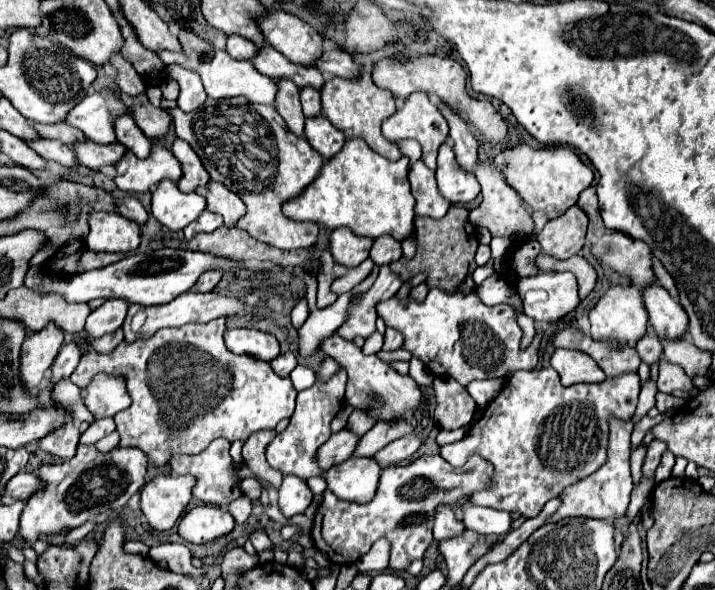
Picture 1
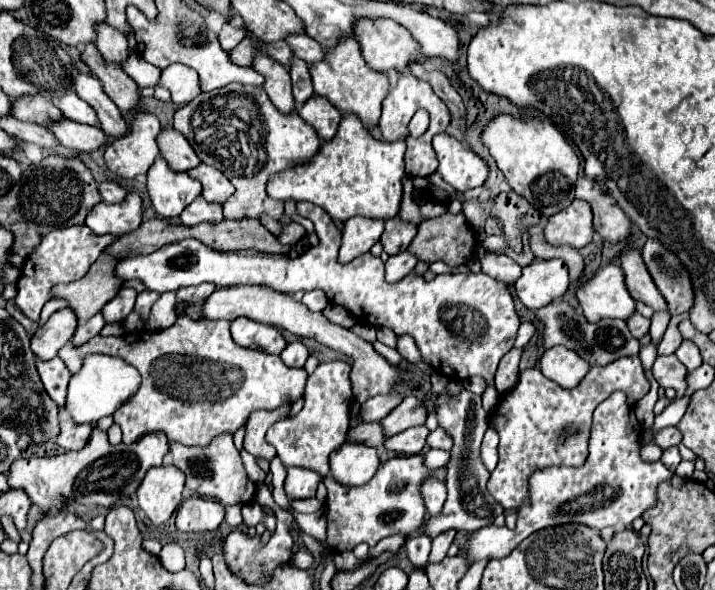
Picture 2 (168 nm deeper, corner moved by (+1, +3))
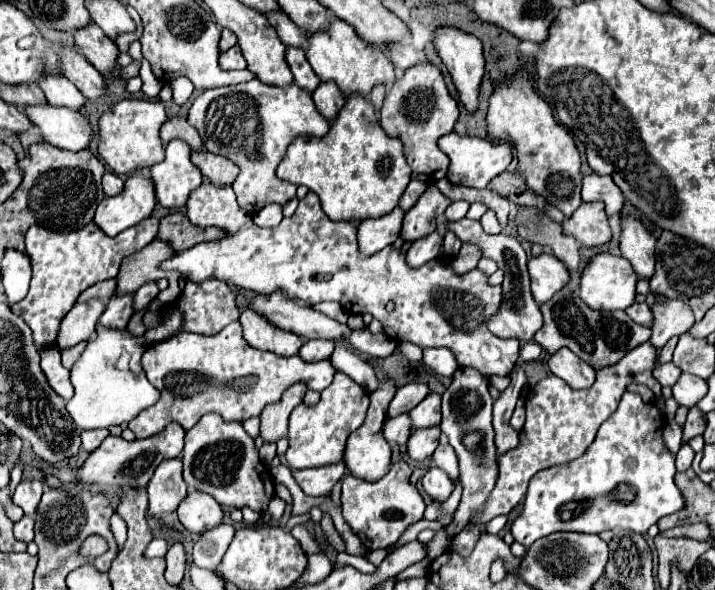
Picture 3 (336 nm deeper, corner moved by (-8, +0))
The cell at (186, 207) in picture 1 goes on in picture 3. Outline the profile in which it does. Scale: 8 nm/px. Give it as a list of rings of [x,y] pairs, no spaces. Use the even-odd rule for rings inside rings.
[[[177,141],[167,145],[163,163],[151,167],[157,201],[167,209],[179,209],[189,201],[189,195],[203,183],[201,171],[189,159],[187,143]]]

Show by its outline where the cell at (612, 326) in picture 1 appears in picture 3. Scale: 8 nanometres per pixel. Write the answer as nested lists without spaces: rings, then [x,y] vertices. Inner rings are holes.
[[[599,253],[583,269],[579,297],[595,311],[625,311],[635,303],[635,283],[635,271],[627,259],[611,253]]]

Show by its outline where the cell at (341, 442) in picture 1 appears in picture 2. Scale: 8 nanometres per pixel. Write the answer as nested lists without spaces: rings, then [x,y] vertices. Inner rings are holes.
[[[362,422],[360,426],[350,430],[348,438],[356,440],[356,442],[362,442],[366,446],[380,446],[380,444],[386,442],[386,436],[384,436],[384,430],[382,430],[380,422]]]

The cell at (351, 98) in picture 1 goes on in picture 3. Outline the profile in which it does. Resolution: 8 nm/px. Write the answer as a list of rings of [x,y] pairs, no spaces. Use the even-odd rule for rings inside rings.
[[[335,15],[331,19],[329,31],[307,33],[307,41],[309,41],[309,47],[305,53],[307,53],[307,59],[313,67],[313,71],[317,73],[317,77],[325,83],[333,81],[345,97],[355,95],[355,93],[361,97],[367,97],[375,85],[391,87],[391,83],[395,81],[395,71],[393,71],[391,59],[383,51],[379,51],[377,47],[363,43],[355,35],[353,27],[349,23],[343,23]]]

